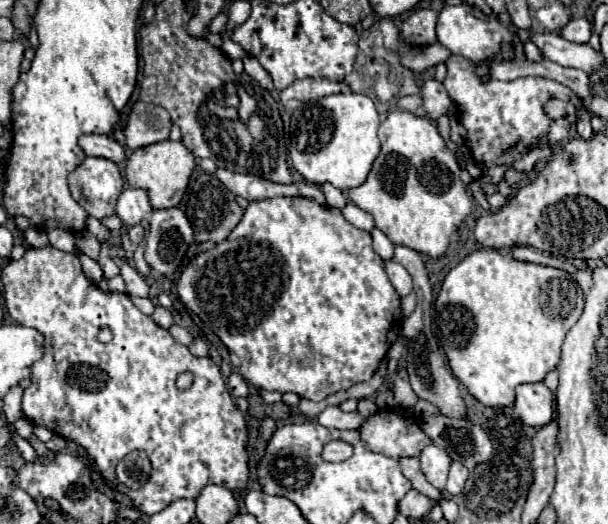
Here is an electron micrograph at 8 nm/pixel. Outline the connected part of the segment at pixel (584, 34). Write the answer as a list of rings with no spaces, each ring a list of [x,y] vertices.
[[[572,18],[564,28],[562,28],[562,36],[570,42],[576,42],[576,44],[584,44],[590,40],[592,36],[592,26],[588,20],[584,18]]]

